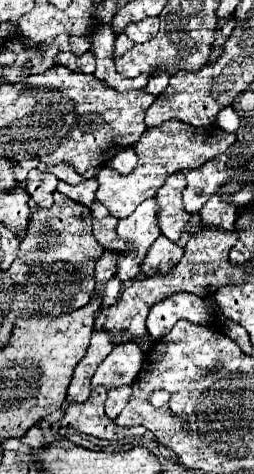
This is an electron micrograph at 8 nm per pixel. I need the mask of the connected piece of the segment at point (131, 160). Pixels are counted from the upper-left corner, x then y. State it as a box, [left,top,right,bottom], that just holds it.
[110,148,138,174]

